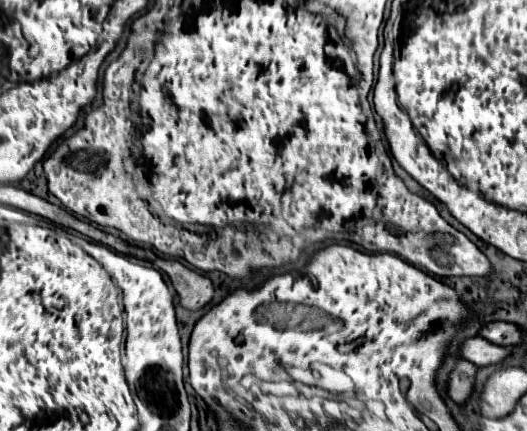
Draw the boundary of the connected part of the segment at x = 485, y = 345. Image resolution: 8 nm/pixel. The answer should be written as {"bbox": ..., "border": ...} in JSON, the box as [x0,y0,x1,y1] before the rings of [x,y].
{"bbox":[461,337,511,367],"border":[[[473,337],[467,339],[461,345],[461,353],[467,361],[473,361],[477,367],[485,367],[485,365],[499,365],[503,363],[507,357],[511,357],[511,349],[507,347],[499,347],[483,337]]]}

